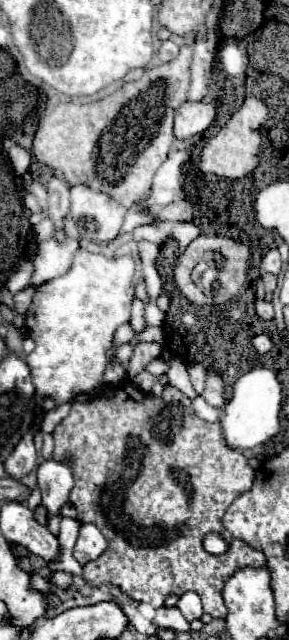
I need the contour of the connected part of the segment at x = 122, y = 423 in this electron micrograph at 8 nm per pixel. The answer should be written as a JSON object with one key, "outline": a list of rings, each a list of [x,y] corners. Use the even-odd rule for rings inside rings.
{"outline":[[[132,382],[110,386],[106,392],[92,396],[92,400],[74,400],[70,414],[52,432],[56,442],[54,460],[64,460],[68,454],[74,458],[74,488],[70,492],[70,502],[78,510],[78,520],[98,526],[108,538],[108,550],[96,560],[84,564],[82,578],[88,586],[102,586],[106,582],[116,584],[130,598],[148,602],[154,608],[164,606],[168,594],[180,596],[186,590],[194,590],[200,594],[206,614],[212,618],[224,618],[226,606],[220,594],[224,580],[238,568],[266,564],[266,556],[260,550],[254,550],[250,544],[234,538],[222,526],[226,508],[236,496],[250,490],[254,482],[254,470],[242,452],[234,452],[226,446],[222,438],[222,426],[200,420],[190,398],[172,384],[166,384],[164,390],[174,392],[170,392],[168,398],[156,398],[138,390]],[[210,530],[222,534],[230,544],[226,556],[212,556],[202,548],[202,536]]]}

